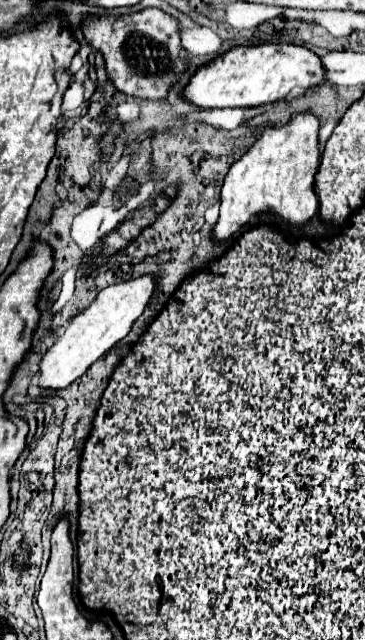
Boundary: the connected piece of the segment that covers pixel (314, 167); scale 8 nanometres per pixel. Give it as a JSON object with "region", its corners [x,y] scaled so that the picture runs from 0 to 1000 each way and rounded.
{"region":[[[822,175],[773,197],[723,200],[712,216],[630,259],[614,278],[603,341],[581,363],[592,378],[636,372],[718,331],[756,334],[800,353],[838,350],[871,331],[871,306],[860,300],[860,275],[877,259],[871,203],[877,184],[855,175]]]}

